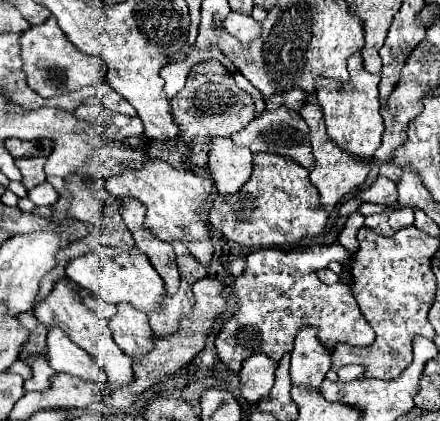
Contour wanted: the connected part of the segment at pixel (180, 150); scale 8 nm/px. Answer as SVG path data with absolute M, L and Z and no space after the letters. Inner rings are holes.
M218 60L196 64L188 74L186 86L170 100L170 104L182 136L176 144L166 146L152 140L148 154L152 154L152 158L164 158L180 170L190 170L192 166L206 168L210 136L232 136L234 132L240 132L256 114L252 96L236 86L232 74Z

